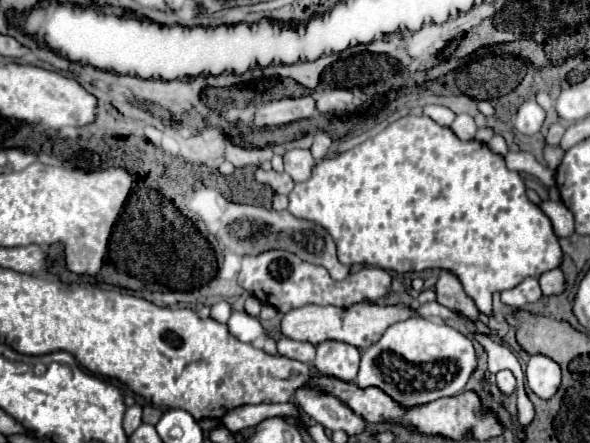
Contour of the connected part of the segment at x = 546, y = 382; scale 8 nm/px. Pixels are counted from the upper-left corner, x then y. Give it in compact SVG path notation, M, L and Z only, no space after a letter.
M532 355L530 361L528 361L526 377L528 377L528 387L538 397L550 399L558 391L558 387L560 387L562 371L560 371L560 365L554 363L550 357L546 357L546 355Z

